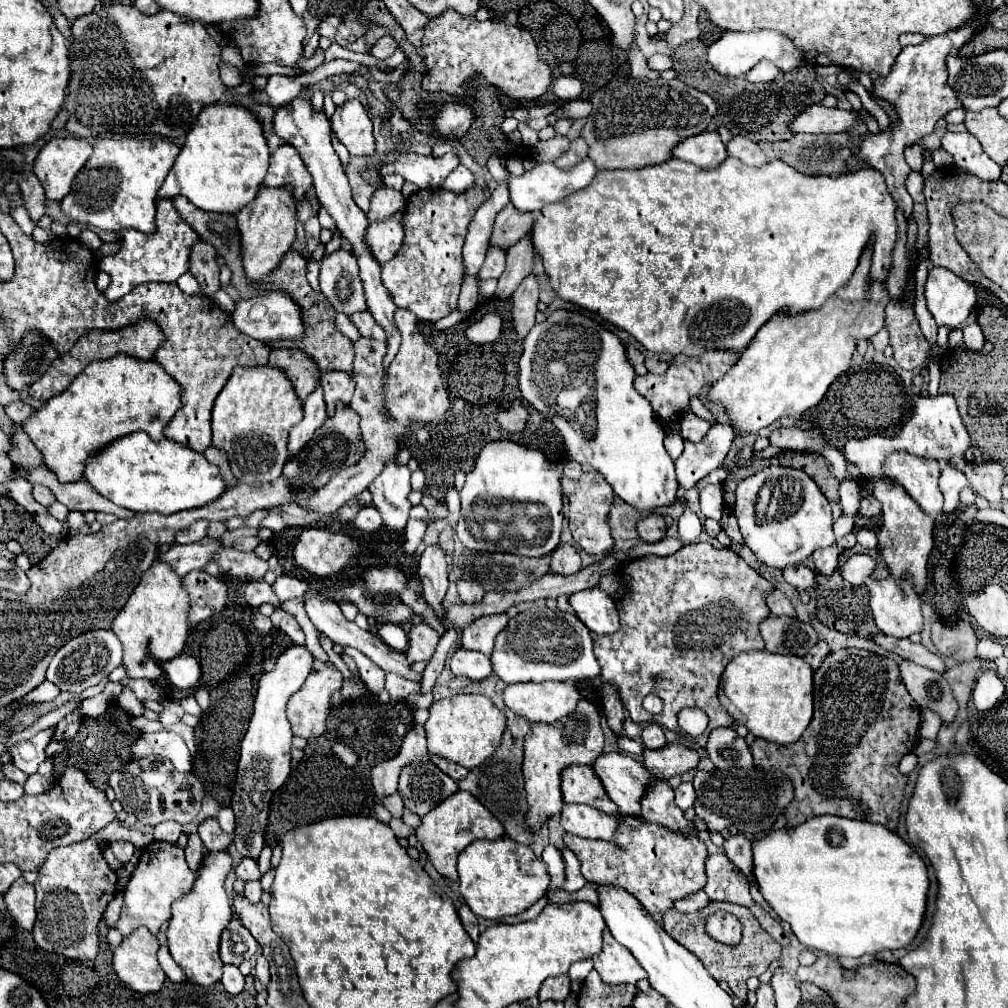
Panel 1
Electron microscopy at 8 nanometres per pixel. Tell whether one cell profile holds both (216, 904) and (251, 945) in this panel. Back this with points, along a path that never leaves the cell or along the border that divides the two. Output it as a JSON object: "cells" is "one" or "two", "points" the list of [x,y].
{"cells":"two","points":[[224,964],[219,954],[220,937],[221,934],[225,931],[225,928],[229,925],[229,922],[232,919],[234,919]]}

